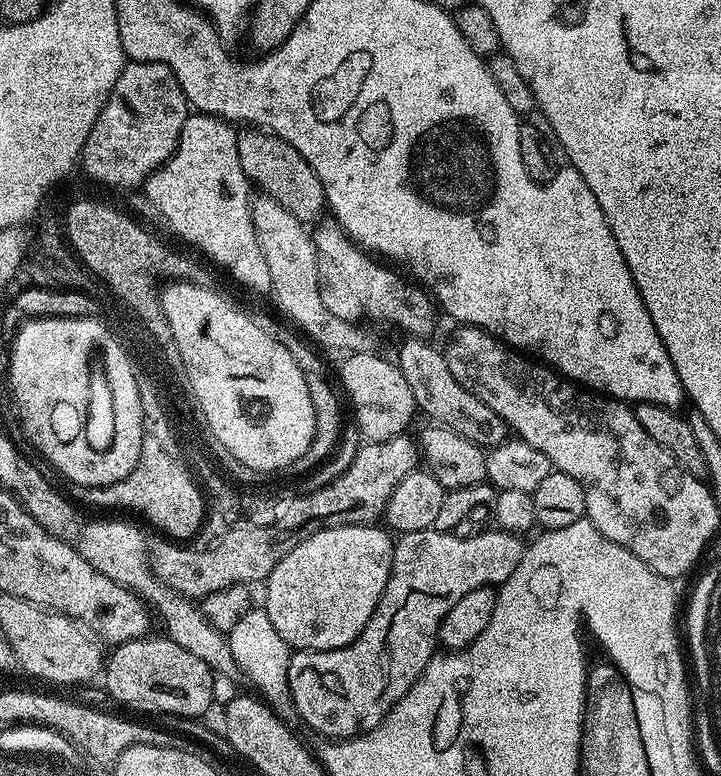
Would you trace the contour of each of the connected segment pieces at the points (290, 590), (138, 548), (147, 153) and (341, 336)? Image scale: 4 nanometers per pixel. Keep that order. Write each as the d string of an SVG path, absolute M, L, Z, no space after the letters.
M370 524L327 528L298 542L276 563L263 585L262 607L289 649L325 652L344 648L362 634L392 569L394 540L381 528Z
M124 520L88 522L83 526L78 540L75 540L74 547L99 573L106 574L111 580L141 595L149 601L153 609L158 608L166 617L166 626L169 630L167 633L176 645L190 651L190 654L197 655L215 673L220 672L231 677L239 673L234 656L230 653L227 637L206 622L199 607L189 597L178 596L153 575L147 565L148 541L146 542L143 532L136 525Z
M141 60L125 63L86 138L84 149L80 151L79 167L84 167L90 179L108 188L136 188L139 184L141 187L174 154L182 126L188 121L189 115L188 99L184 97L182 86L170 66Z
M256 194L251 197L250 203L258 246L262 246L262 258L266 258L266 266L270 266L271 295L276 296L277 306L297 324L292 323L297 329L305 328L322 343L333 344L336 348L348 348L344 350L359 349L359 330L328 312L320 297L322 269L316 254L316 241L309 229L307 232L302 221L294 218L294 214L290 214L290 210L286 210L286 206L282 206L274 198Z

